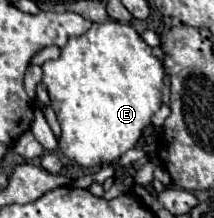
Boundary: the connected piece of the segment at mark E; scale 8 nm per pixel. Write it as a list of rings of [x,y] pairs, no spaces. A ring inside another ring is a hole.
[[[106,20],[102,24],[92,24],[92,28],[60,50],[58,60],[42,64],[42,82],[48,88],[50,106],[54,108],[62,134],[58,140],[60,152],[74,164],[84,168],[98,168],[112,164],[126,150],[134,148],[142,130],[150,124],[150,118],[162,104],[162,84],[164,68],[158,58],[152,56],[152,48],[142,42],[138,32],[130,24]]]

